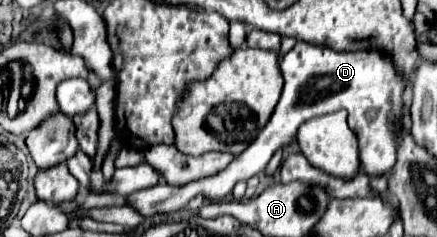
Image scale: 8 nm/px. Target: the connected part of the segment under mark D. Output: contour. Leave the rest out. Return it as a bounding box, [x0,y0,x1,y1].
[126,42,406,218]

